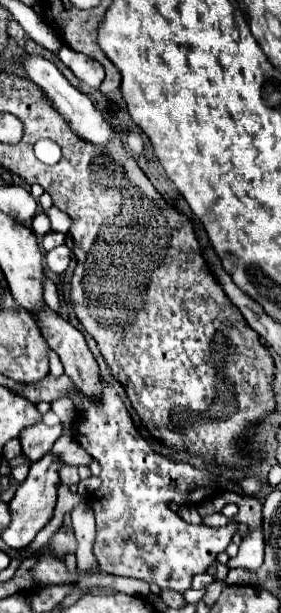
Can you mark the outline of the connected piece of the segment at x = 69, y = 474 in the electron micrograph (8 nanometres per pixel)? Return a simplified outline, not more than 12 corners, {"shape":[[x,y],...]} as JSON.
{"shape":[[63,464],[59,470],[61,484],[79,482],[77,468]]}

